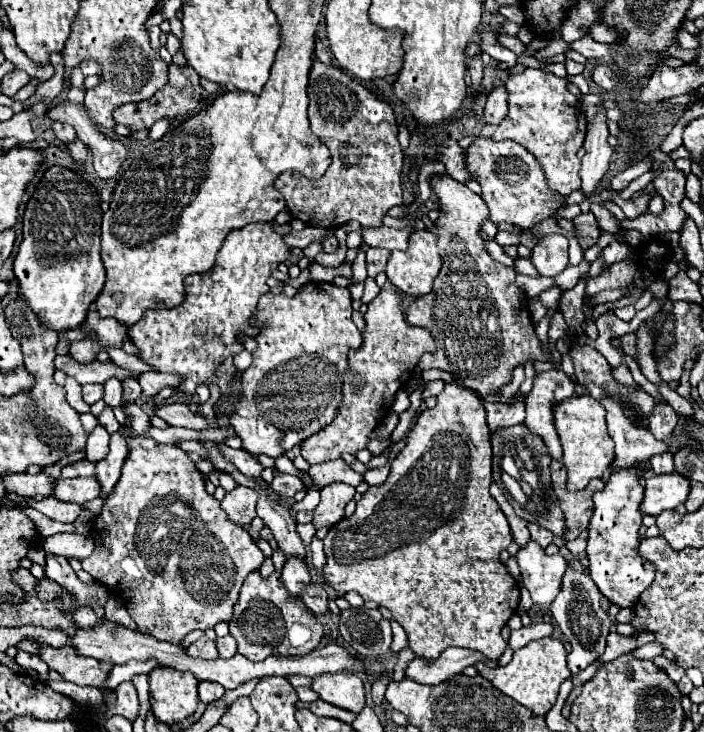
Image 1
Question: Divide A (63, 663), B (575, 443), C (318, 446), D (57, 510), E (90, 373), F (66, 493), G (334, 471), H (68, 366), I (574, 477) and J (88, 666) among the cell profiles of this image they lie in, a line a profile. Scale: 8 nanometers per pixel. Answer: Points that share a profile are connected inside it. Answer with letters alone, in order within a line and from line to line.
A J
B I
C
D
E H
F
G

